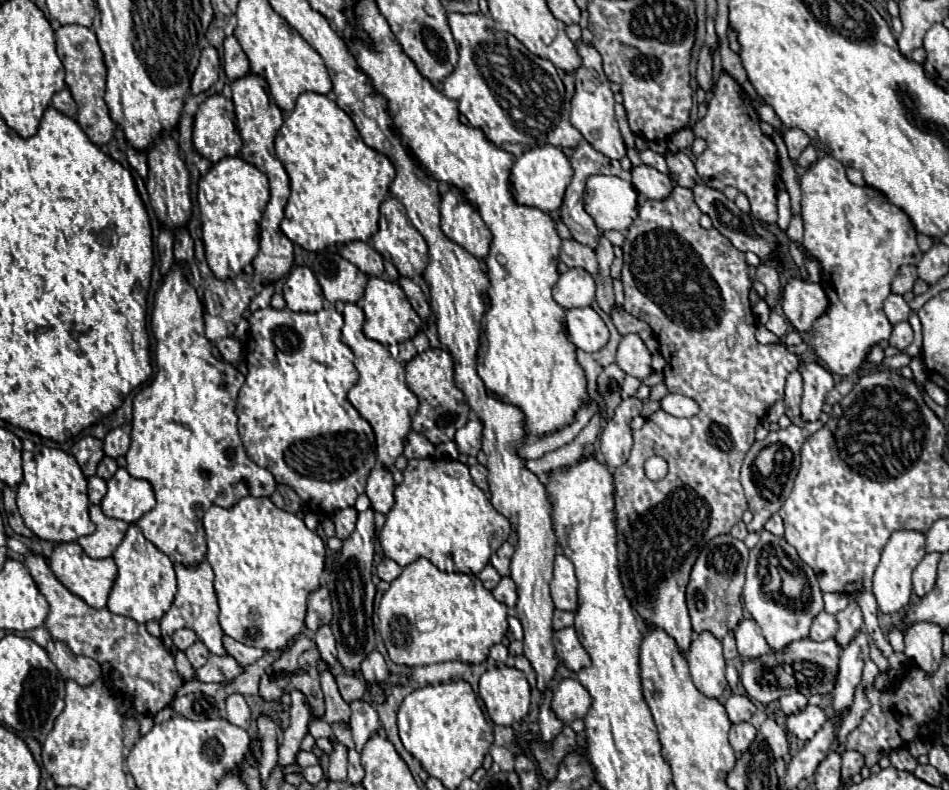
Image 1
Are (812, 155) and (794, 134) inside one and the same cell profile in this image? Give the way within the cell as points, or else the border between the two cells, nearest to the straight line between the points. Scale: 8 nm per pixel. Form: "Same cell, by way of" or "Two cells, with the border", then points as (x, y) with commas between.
Two cells, with the border (797, 162), (798, 159), (800, 159), (801, 152), (803, 152), (803, 150), (807, 146), (809, 146), (809, 144), (812, 143)

